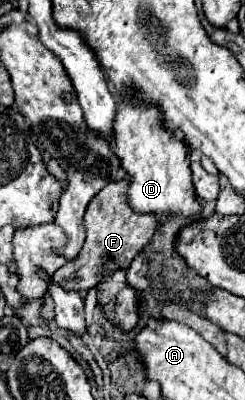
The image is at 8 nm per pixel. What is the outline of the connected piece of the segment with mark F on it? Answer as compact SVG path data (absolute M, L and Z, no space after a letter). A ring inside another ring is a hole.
M127 176L123 180L111 182L91 200L85 212L87 240L79 256L67 262L59 272L55 272L55 284L63 286L65 290L91 290L97 286L103 274L109 274L115 268L129 268L131 260L151 242L157 230L157 216L131 210L131 206L127 204L127 184Z

